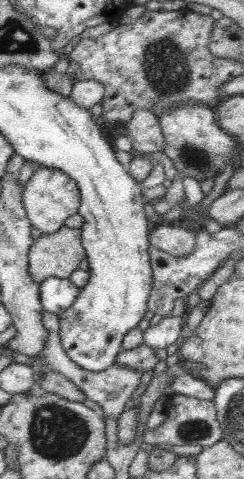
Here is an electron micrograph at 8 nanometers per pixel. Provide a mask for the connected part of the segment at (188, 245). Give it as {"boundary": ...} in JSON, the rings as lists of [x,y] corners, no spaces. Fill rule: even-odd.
{"boundary":[[[161,223],[148,237],[151,246],[163,250],[173,257],[185,257],[194,252],[196,234],[186,226],[176,228],[169,223]]]}

